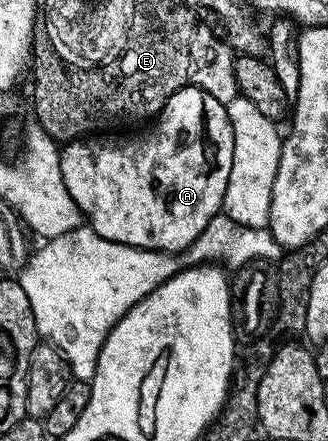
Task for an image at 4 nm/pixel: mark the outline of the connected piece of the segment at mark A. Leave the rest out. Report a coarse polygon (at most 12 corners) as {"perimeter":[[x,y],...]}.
{"perimeter":[[192,83],[153,134],[61,149],[103,239],[177,255],[222,212],[228,108]]}

